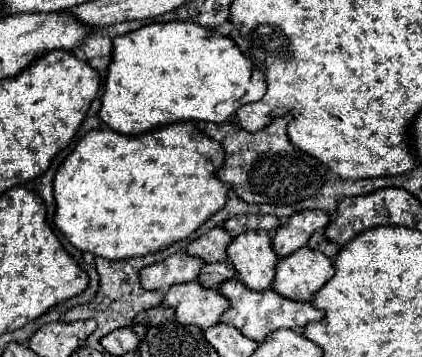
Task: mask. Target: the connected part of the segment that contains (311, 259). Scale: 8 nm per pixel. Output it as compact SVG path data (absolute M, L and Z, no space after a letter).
M304 246L290 256L278 258L272 290L288 300L310 302L316 290L320 290L332 276L332 260L322 252Z

